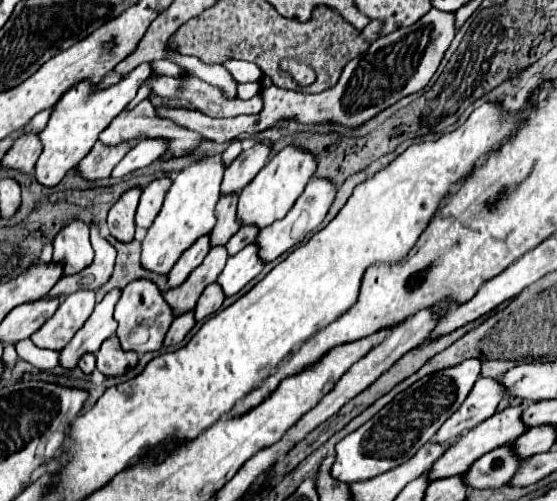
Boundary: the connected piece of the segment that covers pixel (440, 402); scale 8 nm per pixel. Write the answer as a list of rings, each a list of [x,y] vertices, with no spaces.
[[[468,358],[456,366],[416,380],[410,388],[406,388],[390,404],[386,404],[376,416],[372,416],[370,422],[336,444],[336,462],[332,466],[332,474],[340,482],[354,484],[358,480],[374,478],[410,460],[462,406],[462,402],[470,394],[470,388],[474,386],[474,380],[478,380],[480,376],[480,368],[480,358]]]

